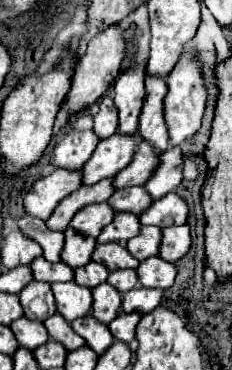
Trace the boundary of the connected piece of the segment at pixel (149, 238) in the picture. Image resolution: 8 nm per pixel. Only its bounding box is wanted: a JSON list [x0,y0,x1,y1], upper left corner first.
[128,227,162,261]

